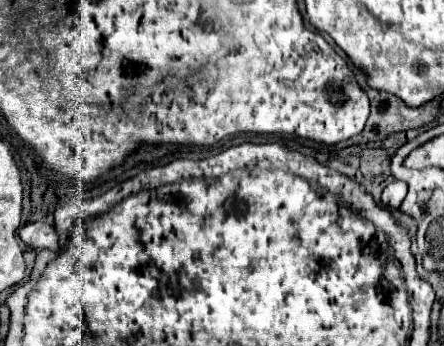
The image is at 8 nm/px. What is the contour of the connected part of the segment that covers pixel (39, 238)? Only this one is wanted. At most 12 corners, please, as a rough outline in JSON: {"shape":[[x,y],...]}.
{"shape":[[28,223],[20,239],[32,249],[58,249],[56,229]]}

